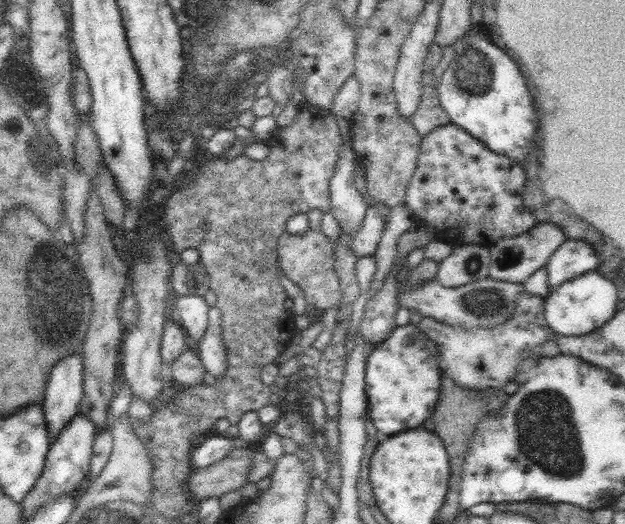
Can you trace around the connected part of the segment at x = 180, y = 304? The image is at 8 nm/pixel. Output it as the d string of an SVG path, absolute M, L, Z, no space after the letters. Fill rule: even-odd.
M185 295L177 299L176 307L178 310L176 319L182 328L187 329L189 336L197 344L207 330L209 305L199 295Z

